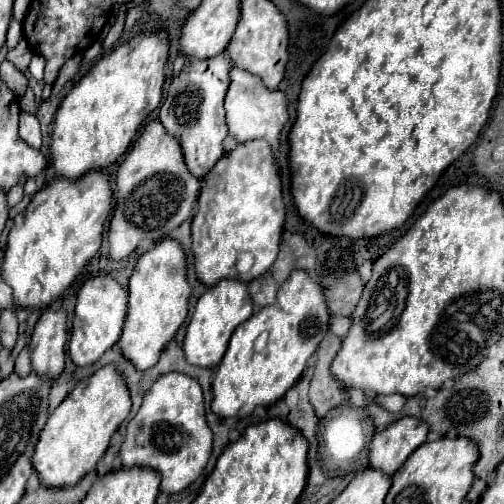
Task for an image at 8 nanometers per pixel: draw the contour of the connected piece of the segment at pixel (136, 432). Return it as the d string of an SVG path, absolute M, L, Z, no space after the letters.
M180 372L160 376L144 394L138 414L128 422L126 440L120 448L122 468L146 466L160 474L160 492L170 496L190 486L204 470L212 452L212 430L204 418L200 384Z

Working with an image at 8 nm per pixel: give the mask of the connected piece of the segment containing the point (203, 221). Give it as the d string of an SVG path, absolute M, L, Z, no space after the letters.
M264 140L238 144L230 154L222 156L206 176L206 186L198 198L198 212L192 220L192 254L194 272L206 286L214 286L224 278L238 278L250 282L264 274L278 254L286 208L280 190L280 176L274 166L272 148Z

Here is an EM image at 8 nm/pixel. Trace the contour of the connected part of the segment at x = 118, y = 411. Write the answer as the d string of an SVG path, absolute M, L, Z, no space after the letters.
M104 366L90 378L84 378L66 396L66 400L48 416L46 426L38 438L32 466L40 482L48 488L74 486L82 476L92 472L106 452L112 434L130 414L130 394L114 366Z

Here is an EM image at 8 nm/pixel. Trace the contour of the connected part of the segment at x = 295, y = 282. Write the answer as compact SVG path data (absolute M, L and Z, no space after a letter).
M294 270L280 286L276 302L264 306L232 334L232 342L212 382L212 412L220 418L244 418L256 406L278 402L304 372L308 358L316 352L328 330L328 320L330 314L320 284L304 270Z

